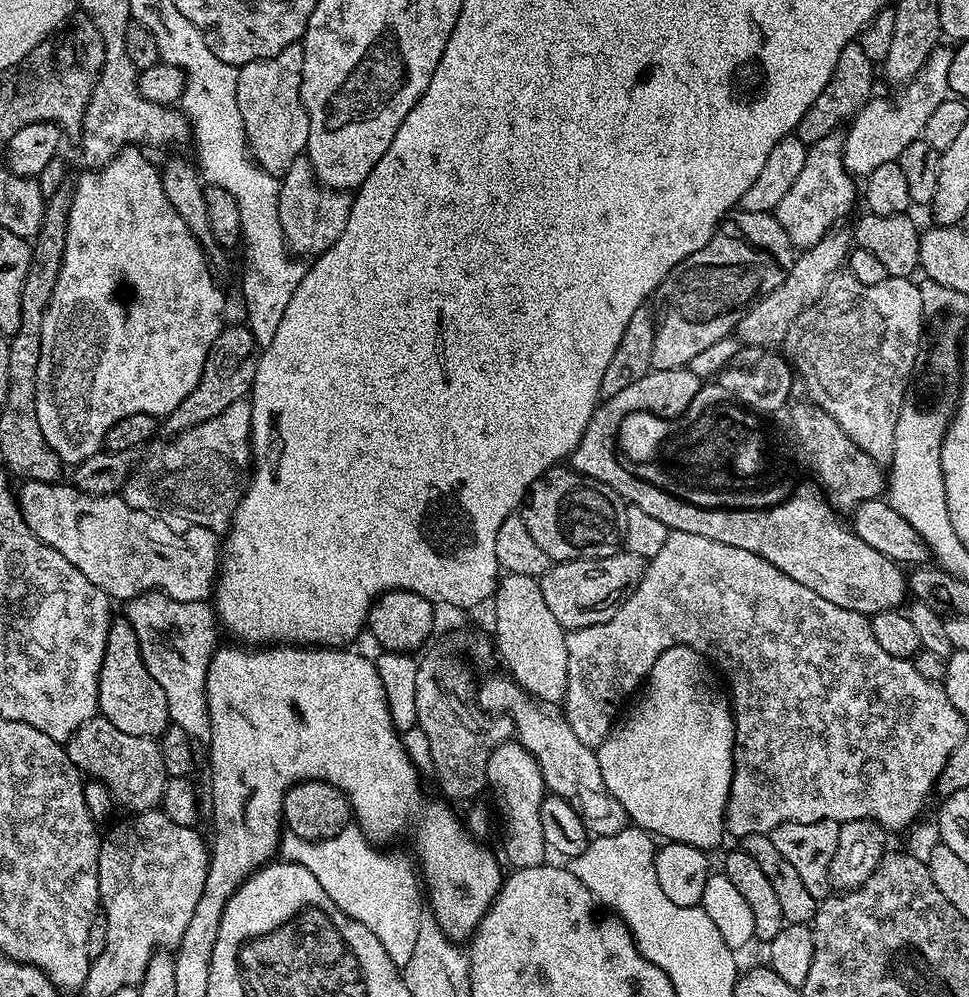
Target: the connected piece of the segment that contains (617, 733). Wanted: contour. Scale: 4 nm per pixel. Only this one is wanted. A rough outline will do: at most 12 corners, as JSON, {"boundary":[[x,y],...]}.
{"boundary":[[658,654],[595,749],[629,821],[726,837],[736,745],[709,661]]}

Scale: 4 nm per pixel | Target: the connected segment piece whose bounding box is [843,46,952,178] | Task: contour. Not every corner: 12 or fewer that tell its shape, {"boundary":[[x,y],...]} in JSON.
{"boundary":[[937,46],[893,100],[852,117],[844,164],[866,178],[899,161],[949,99],[952,48]]}

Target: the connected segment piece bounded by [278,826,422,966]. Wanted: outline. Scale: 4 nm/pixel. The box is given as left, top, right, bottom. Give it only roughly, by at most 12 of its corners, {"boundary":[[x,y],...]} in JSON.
{"boundary":[[358,826],[285,831],[278,856],[318,878],[397,966],[422,909],[417,873]]}

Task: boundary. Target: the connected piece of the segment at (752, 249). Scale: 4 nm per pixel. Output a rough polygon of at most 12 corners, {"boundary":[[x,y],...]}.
{"boundary":[[733,211],[656,287],[652,370],[686,368],[782,286],[773,213]]}

